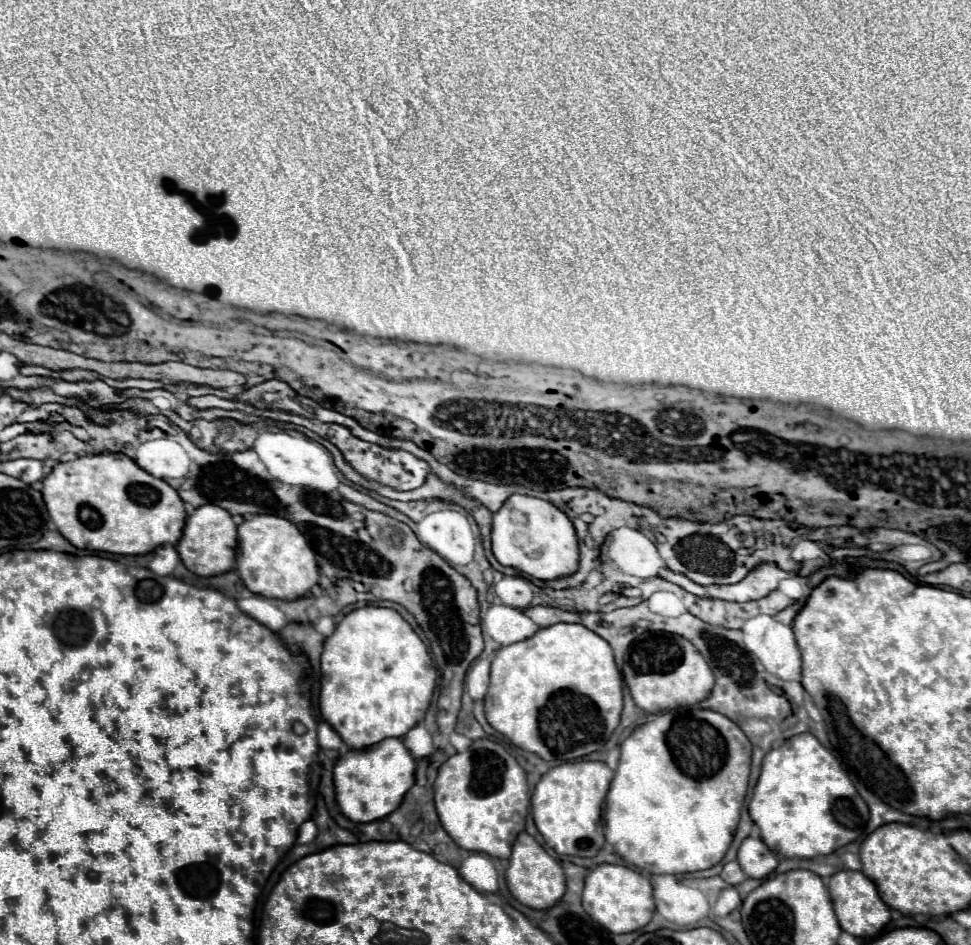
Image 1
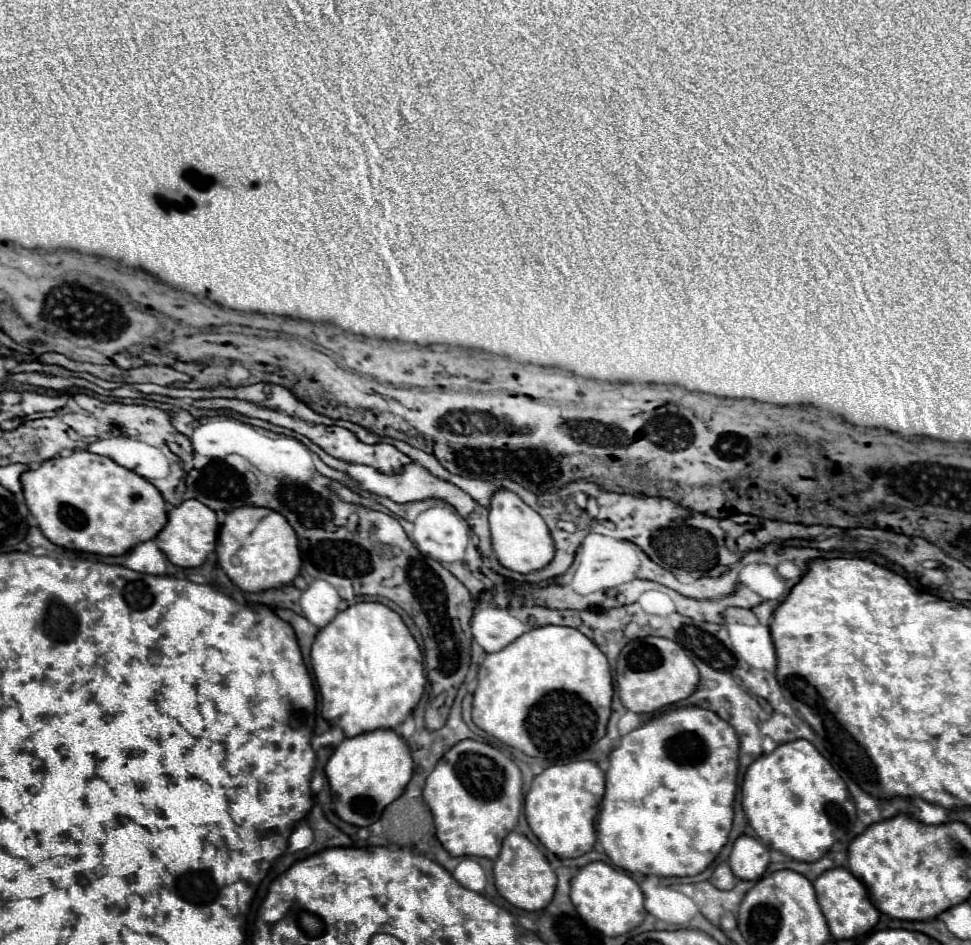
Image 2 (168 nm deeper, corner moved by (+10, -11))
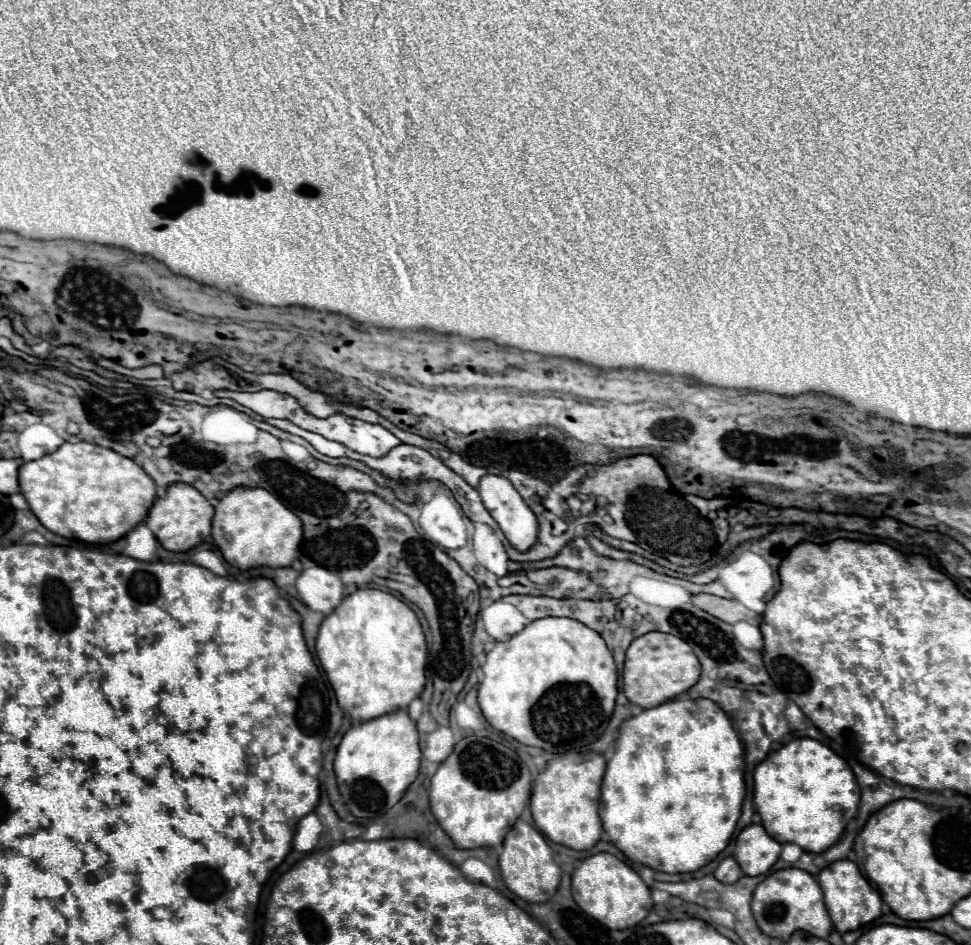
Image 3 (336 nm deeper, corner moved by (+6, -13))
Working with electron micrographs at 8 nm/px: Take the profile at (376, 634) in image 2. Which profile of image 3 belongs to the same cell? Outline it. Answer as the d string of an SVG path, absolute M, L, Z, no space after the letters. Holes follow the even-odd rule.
M356 589L322 621L316 653L338 703L352 721L370 721L392 709L406 709L426 683L426 639L416 613L396 595Z

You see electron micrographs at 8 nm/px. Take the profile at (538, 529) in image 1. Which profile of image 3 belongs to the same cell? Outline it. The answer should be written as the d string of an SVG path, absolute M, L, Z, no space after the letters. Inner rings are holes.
M484 475L476 487L476 491L482 497L484 507L488 509L488 513L494 517L494 521L500 525L502 533L506 535L506 539L518 549L518 551L526 551L536 543L538 537L538 521L536 515L532 513L532 509L524 503L524 499L518 495L518 491L514 489L514 485L500 475Z

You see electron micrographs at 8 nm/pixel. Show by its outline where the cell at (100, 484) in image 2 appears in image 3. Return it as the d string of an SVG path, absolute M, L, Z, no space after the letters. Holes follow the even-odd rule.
M64 441L56 451L36 461L22 463L18 481L20 493L26 497L30 511L40 519L46 529L66 539L74 537L92 545L102 545L124 537L130 529L146 519L146 513L156 499L156 483L134 459L120 455L114 449L86 441Z

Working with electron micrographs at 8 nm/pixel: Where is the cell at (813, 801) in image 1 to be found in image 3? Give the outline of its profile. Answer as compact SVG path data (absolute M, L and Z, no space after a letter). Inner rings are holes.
M810 737L792 739L780 749L770 751L754 771L754 785L754 805L768 835L780 843L796 843L804 851L812 853L824 853L840 839L846 823L856 815L860 803L860 787L848 763L840 759L828 745L822 745L820 741Z

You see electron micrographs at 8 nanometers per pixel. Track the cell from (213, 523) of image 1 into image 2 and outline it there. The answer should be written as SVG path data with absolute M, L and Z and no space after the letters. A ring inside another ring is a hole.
M190 499L184 501L182 505L170 509L168 513L168 523L166 527L156 535L154 543L162 549L162 553L182 569L194 569L200 567L210 553L216 551L216 539L218 539L218 521L216 513L208 509L204 503Z

